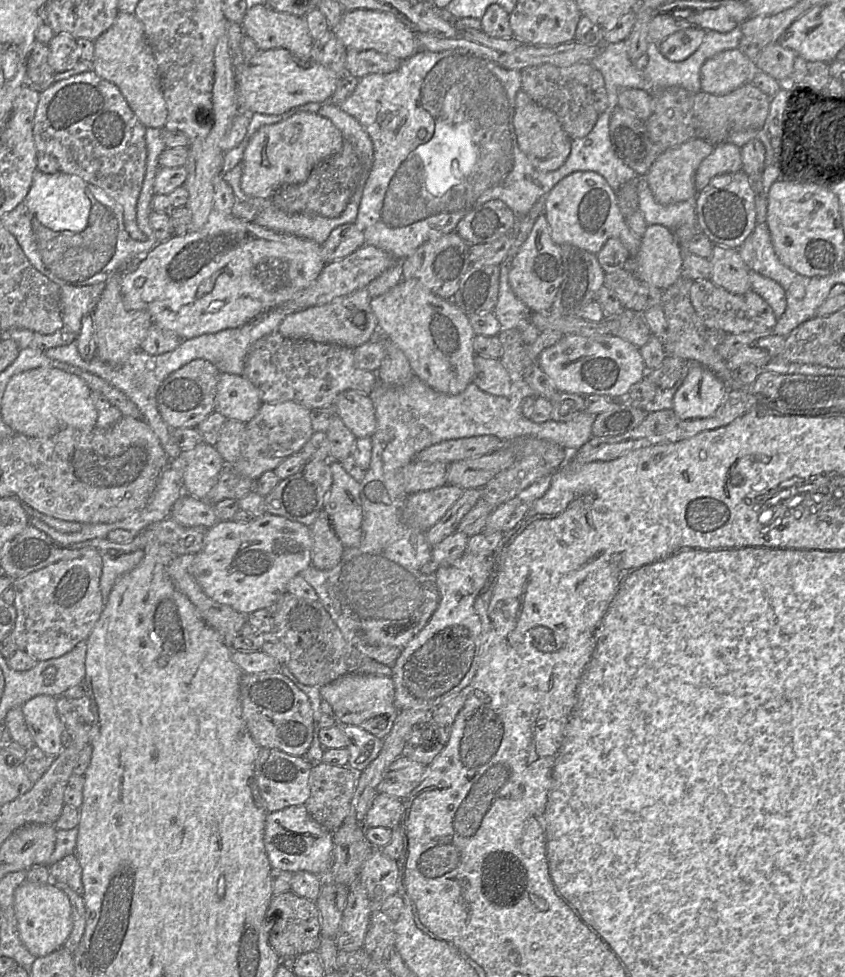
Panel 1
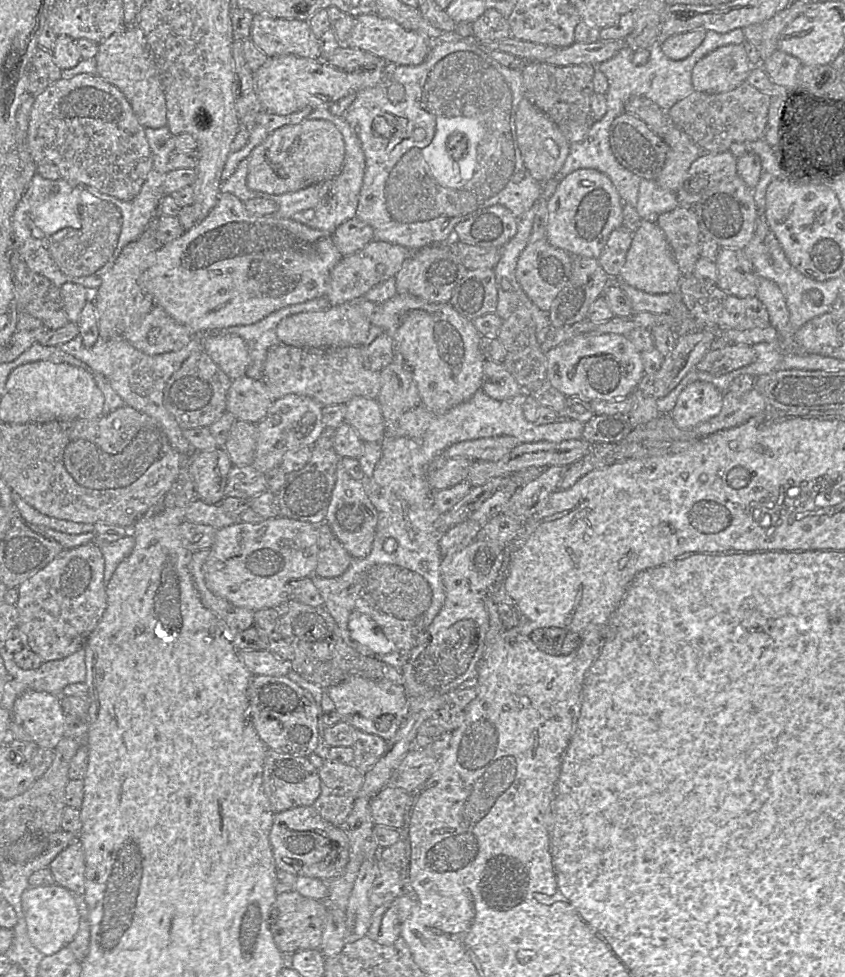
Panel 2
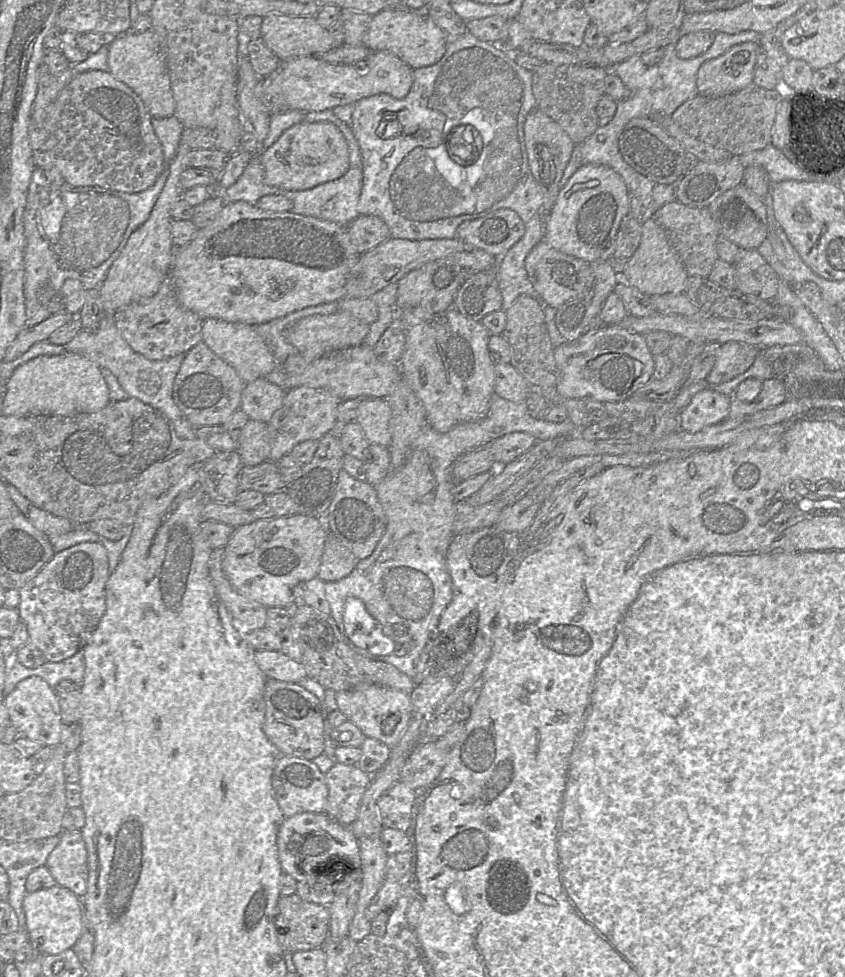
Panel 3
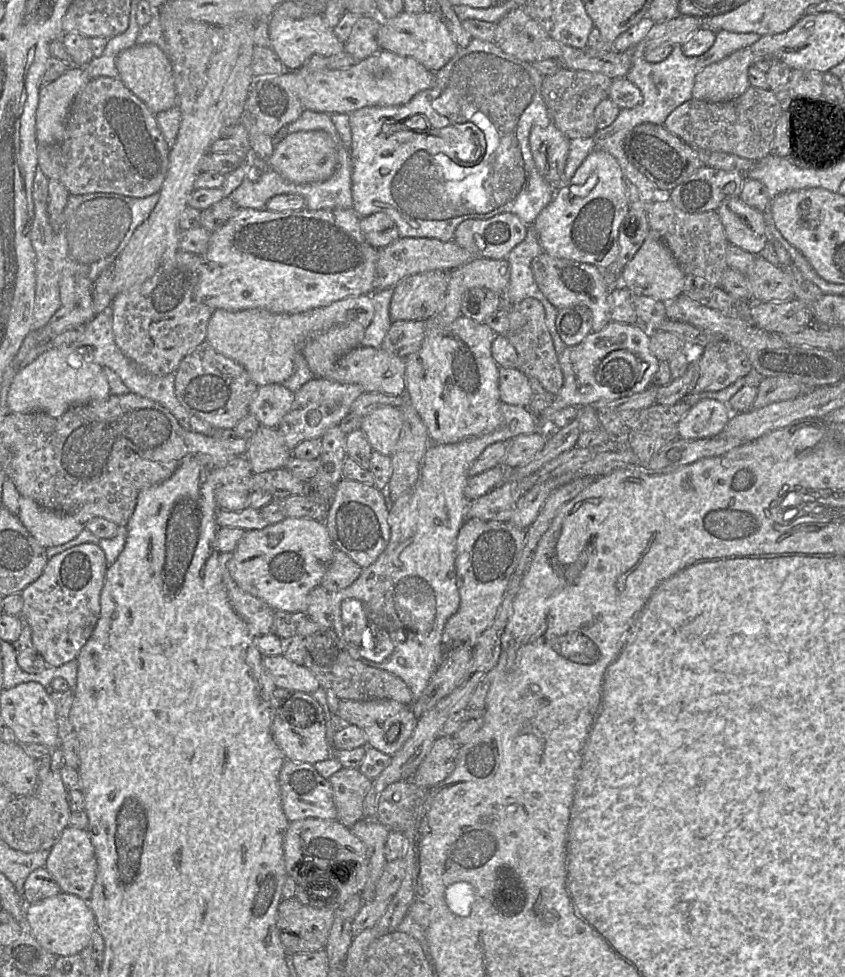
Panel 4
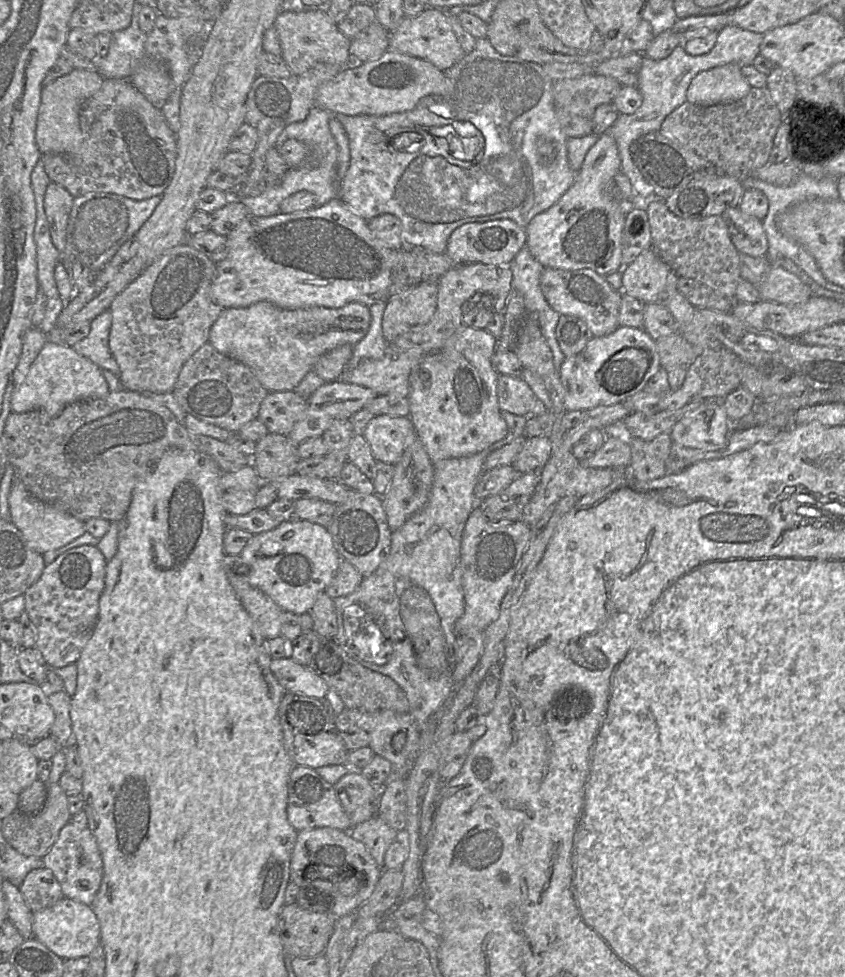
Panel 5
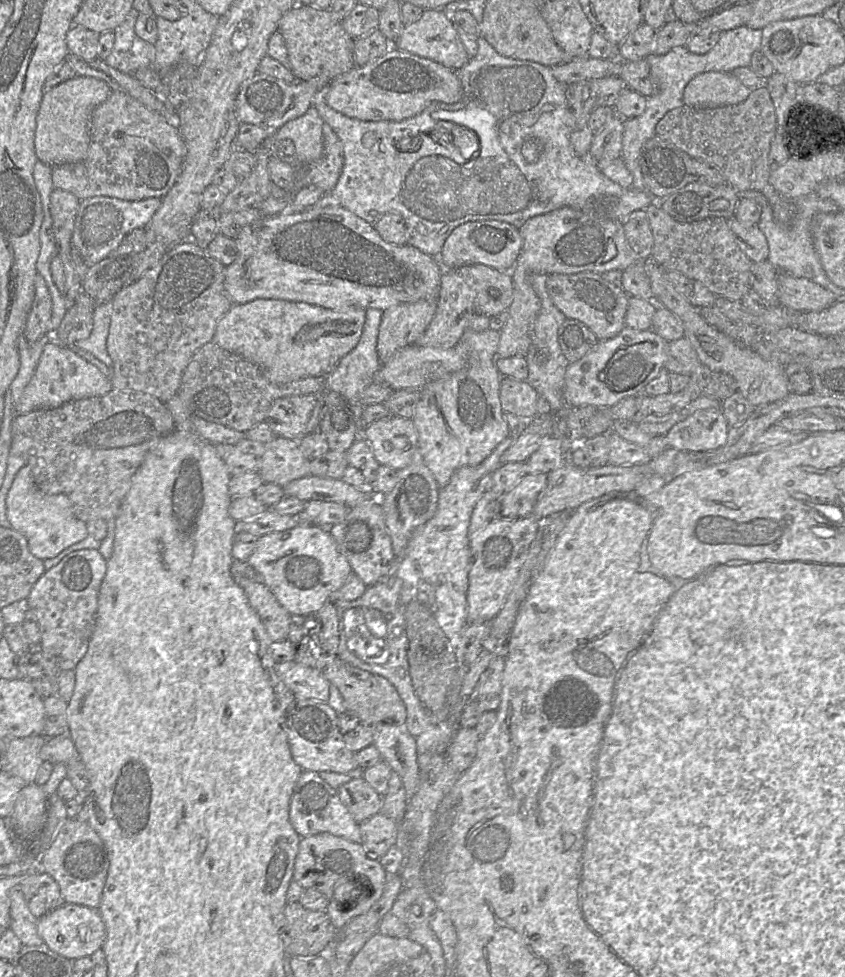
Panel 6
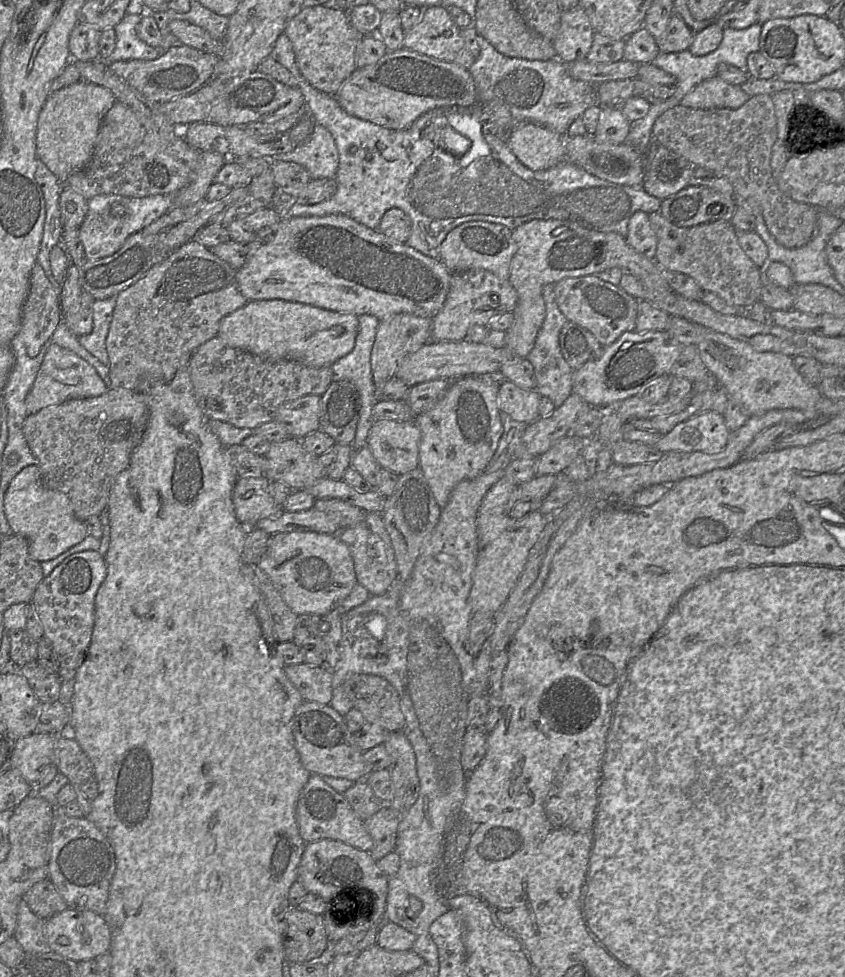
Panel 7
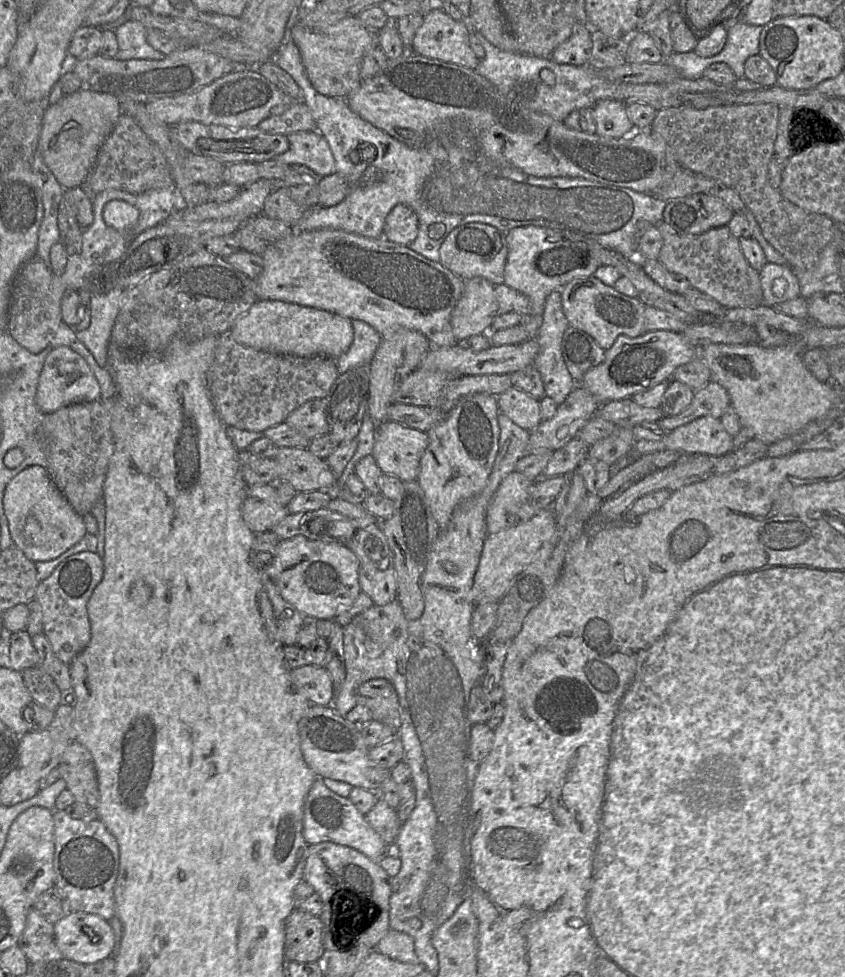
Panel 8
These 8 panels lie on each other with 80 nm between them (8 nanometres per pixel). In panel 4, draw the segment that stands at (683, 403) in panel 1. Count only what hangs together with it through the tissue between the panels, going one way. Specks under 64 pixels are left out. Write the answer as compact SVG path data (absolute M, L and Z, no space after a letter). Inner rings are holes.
M702 399L691 406L679 421L677 430L684 440L718 437L730 419L728 404L714 399Z

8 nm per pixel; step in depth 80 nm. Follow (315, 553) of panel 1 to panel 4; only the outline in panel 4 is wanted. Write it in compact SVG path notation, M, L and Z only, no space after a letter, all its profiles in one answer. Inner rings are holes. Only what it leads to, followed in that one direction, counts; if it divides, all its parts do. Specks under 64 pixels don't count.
M338 548L333 550L332 561L327 568L321 586L328 592L336 592L350 586L361 574L362 568Z

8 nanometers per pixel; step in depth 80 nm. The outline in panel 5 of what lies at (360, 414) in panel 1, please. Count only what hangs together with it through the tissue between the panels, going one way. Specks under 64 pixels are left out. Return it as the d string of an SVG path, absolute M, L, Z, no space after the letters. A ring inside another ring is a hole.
M374 415L361 431L377 461L395 465L405 449L416 439L416 432L408 416Z

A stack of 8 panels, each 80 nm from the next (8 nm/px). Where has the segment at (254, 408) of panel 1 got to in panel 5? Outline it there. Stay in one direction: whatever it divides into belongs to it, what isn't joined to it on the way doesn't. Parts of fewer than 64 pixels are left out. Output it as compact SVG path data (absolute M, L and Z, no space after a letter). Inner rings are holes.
M292 391L269 392L260 404L258 419L260 419L269 433L287 436L294 424L304 416L307 409L307 399Z

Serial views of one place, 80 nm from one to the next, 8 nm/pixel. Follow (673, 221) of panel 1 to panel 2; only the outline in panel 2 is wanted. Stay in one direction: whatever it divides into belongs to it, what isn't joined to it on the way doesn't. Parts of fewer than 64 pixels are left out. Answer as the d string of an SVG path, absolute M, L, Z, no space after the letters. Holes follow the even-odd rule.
M642 179L636 210L641 219L657 223L659 216L679 206L677 194L661 188L655 180Z

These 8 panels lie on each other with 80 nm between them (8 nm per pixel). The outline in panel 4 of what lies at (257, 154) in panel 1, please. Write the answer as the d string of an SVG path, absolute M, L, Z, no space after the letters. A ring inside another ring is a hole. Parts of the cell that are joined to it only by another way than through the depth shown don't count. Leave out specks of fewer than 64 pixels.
M320 130L289 133L276 142L267 161L269 167L294 183L313 183L330 178L337 167L337 147L332 137Z

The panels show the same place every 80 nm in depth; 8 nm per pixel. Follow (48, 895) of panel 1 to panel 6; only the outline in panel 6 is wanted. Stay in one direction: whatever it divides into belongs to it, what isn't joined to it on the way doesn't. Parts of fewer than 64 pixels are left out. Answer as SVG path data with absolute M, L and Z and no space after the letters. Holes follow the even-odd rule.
M64 903L38 919L38 934L50 950L70 959L90 957L106 940L106 927L97 909Z

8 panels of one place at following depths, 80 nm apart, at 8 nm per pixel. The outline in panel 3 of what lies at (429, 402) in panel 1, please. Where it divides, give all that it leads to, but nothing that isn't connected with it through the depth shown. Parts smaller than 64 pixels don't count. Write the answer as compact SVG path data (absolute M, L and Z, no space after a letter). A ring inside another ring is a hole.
M493 393L488 413L480 420L457 424L446 433L437 432L427 424L415 440L404 465L391 469L379 483L373 485L386 516L386 529L382 538L373 553L358 560L348 576L338 581L324 582L330 615L343 640L353 650L365 657L389 663L413 680L420 654L453 597L452 581L446 565L446 554L454 537L453 525L459 505L453 498L456 481L451 474L452 464L461 455L513 432L525 432L537 441L546 441L569 438L577 435L579 429L569 420L553 423L543 417L533 418L528 412L526 401L512 402Z

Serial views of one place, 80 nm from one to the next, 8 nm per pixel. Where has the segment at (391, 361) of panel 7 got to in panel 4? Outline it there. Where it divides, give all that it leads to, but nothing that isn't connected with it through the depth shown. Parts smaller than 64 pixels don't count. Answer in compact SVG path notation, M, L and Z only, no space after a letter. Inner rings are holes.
M432 270L408 276L393 287L389 314L394 321L426 321L444 304L450 271Z

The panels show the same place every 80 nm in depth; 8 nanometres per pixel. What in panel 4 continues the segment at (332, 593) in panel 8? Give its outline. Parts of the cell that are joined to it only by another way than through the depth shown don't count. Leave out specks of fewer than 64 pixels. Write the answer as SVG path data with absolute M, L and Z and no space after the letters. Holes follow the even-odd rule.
M286 517L262 529L246 530L232 551L227 567L240 589L263 600L274 610L306 612L308 594L321 585L334 548L323 520Z

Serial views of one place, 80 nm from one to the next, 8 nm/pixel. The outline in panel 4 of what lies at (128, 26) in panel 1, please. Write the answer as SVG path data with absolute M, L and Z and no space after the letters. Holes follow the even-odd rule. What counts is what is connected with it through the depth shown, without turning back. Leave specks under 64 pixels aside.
M136 44L123 50L116 58L119 79L154 114L177 106L173 70L166 53L155 44Z

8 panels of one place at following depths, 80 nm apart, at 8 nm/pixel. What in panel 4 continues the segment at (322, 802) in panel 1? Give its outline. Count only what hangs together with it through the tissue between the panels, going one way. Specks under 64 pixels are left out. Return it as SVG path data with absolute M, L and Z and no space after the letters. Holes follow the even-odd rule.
M341 768L330 778L337 820L351 828L363 819L363 802L371 787L372 780L359 769Z

